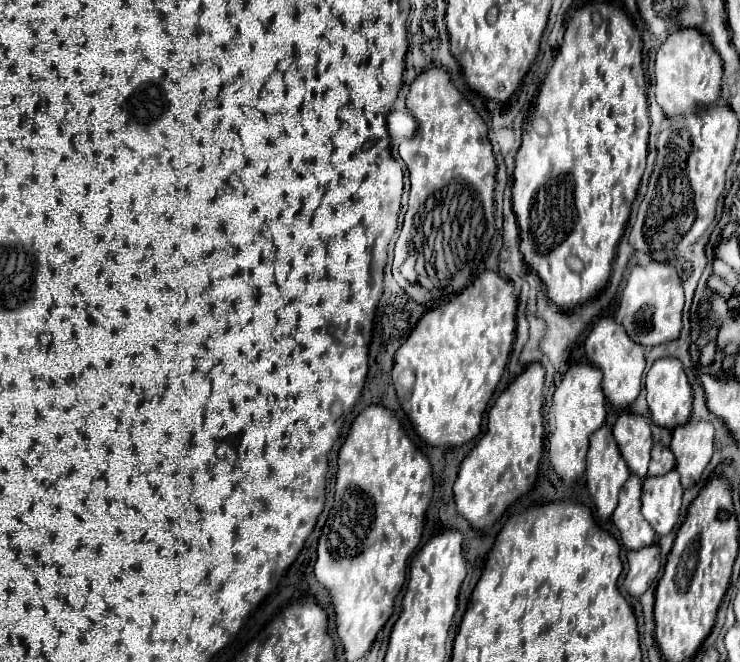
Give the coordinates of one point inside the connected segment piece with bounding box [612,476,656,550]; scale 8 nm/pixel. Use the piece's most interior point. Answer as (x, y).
(636, 533)

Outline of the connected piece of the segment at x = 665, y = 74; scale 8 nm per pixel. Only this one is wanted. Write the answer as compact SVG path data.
M680 28L666 38L666 44L662 44L656 52L654 74L656 100L668 118L680 116L692 106L714 104L720 96L722 60L710 44L710 38L696 28Z

